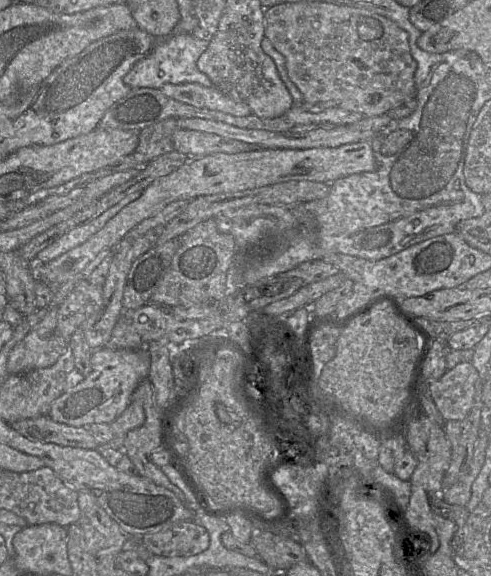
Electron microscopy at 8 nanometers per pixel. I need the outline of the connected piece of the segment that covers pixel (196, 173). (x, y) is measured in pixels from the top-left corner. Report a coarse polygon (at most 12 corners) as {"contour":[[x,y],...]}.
{"contour":[[369,140],[214,153],[158,178],[37,279],[64,284],[177,200],[289,181],[333,183],[377,162]]}

